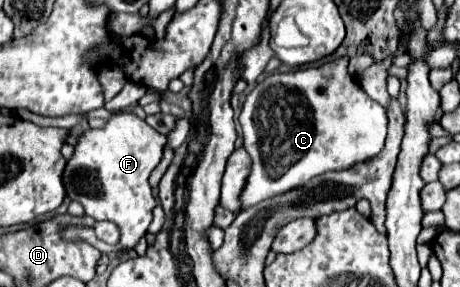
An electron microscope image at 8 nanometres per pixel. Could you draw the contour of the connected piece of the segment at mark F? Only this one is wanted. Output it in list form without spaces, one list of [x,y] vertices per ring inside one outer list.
[[[115,114],[105,128],[85,130],[75,146],[73,158],[65,166],[65,190],[71,200],[83,204],[87,216],[95,220],[115,222],[121,228],[121,240],[115,246],[105,244],[95,236],[93,228],[71,228],[65,232],[65,238],[81,238],[101,252],[133,250],[137,242],[147,234],[147,228],[153,220],[153,208],[157,206],[157,202],[151,194],[149,174],[161,162],[165,144],[167,136],[151,128],[135,114]]]

